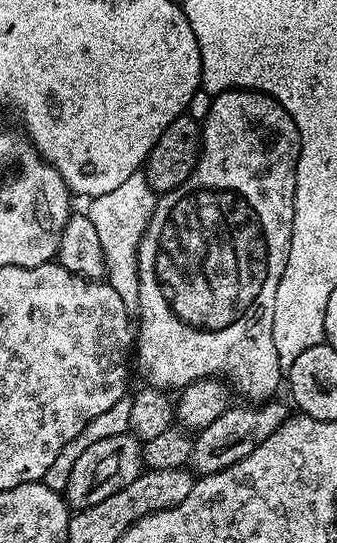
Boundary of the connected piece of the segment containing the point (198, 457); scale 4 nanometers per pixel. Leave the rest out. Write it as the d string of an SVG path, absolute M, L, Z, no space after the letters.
M279 399L242 404L232 404L224 413L217 415L217 419L209 423L209 427L194 434L189 465L196 474L216 473L245 459L245 455L249 455L257 446L265 443L265 439L269 439L269 435L273 435L273 431L277 431L277 427L281 427L289 416L289 410L279 402Z

